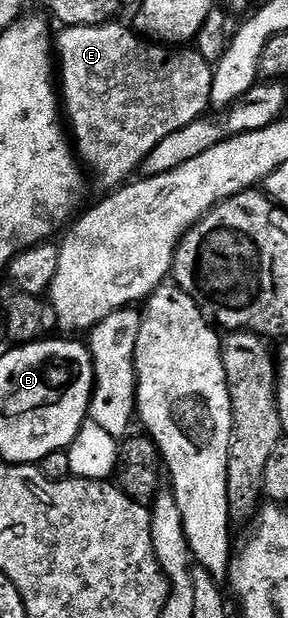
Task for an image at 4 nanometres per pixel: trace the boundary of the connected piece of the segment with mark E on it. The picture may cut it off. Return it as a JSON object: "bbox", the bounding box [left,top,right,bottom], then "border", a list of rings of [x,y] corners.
{"bbox":[54,24,214,191],"border":[[[116,24],[69,25],[61,28],[59,30],[61,33],[57,32],[54,37],[54,53],[58,58],[58,77],[62,82],[62,109],[66,114],[67,124],[70,126],[70,137],[74,142],[75,152],[78,154],[79,160],[90,170],[90,173],[90,168],[92,168],[97,183],[105,185],[105,190],[108,191],[123,186],[133,176],[131,173],[143,166],[150,151],[154,151],[158,147],[158,143],[162,143],[162,139],[174,135],[174,131],[182,131],[182,127],[201,120],[207,114],[204,112],[212,105],[212,74],[214,72],[213,62],[211,60],[208,62],[202,54],[195,53],[192,47],[169,47],[163,43],[153,43],[151,40],[142,39],[141,34],[133,31],[129,26],[128,30],[126,26]]]}

